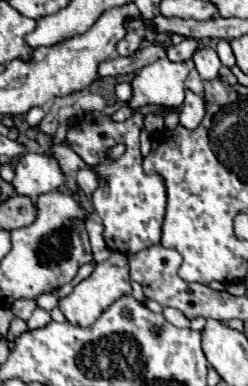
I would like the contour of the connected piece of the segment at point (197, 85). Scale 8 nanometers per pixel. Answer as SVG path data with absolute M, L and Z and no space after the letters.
M191 70L189 72L189 76L187 76L187 80L185 80L185 86L189 88L189 90L193 90L195 94L203 94L203 80L201 80L201 76L197 74L197 70Z

